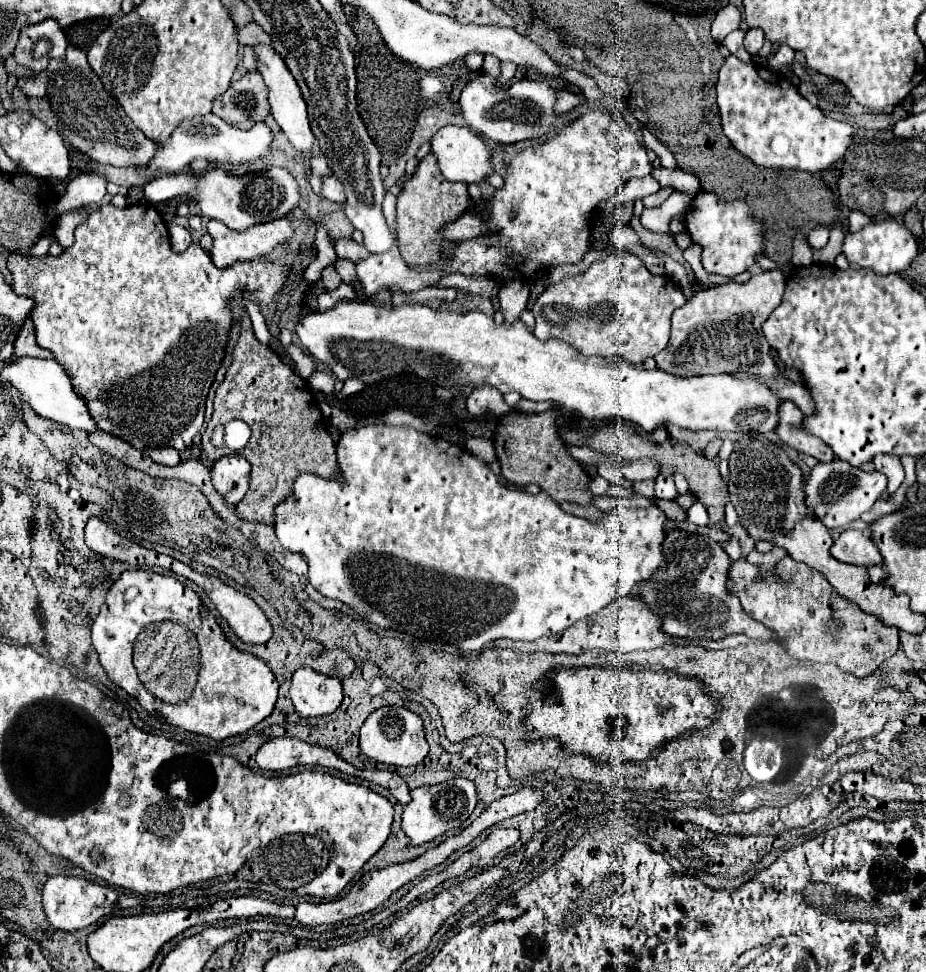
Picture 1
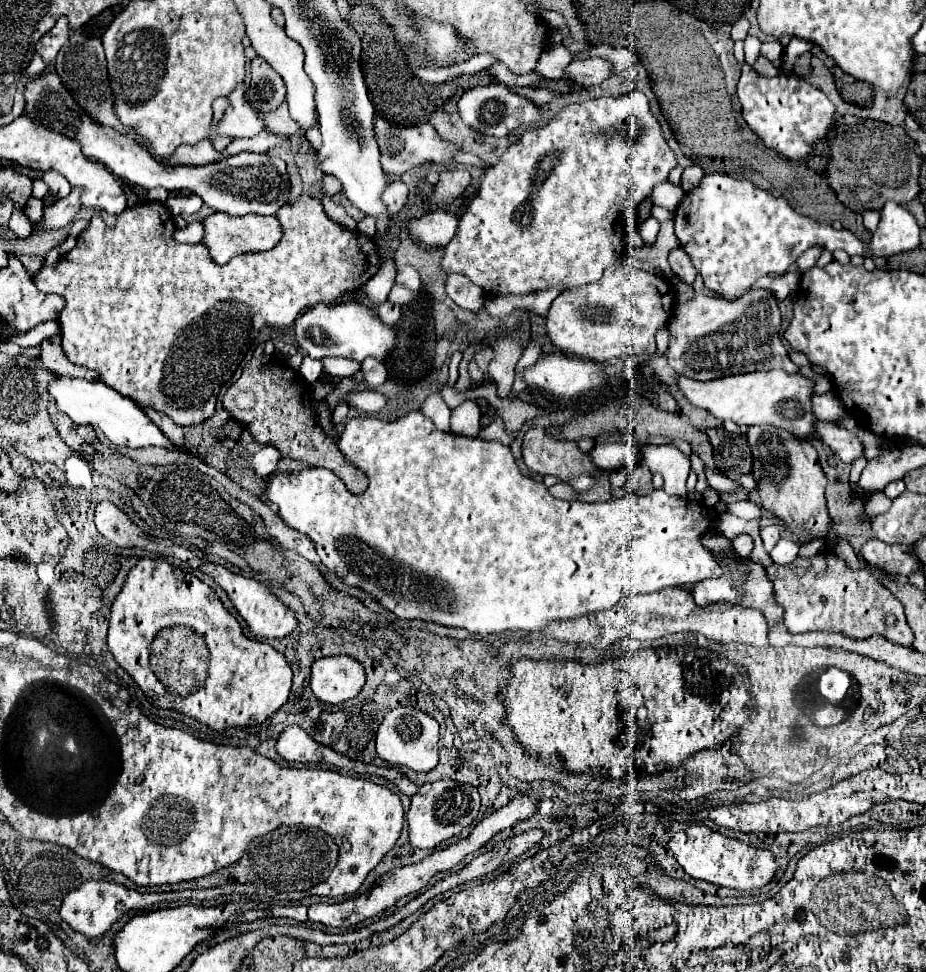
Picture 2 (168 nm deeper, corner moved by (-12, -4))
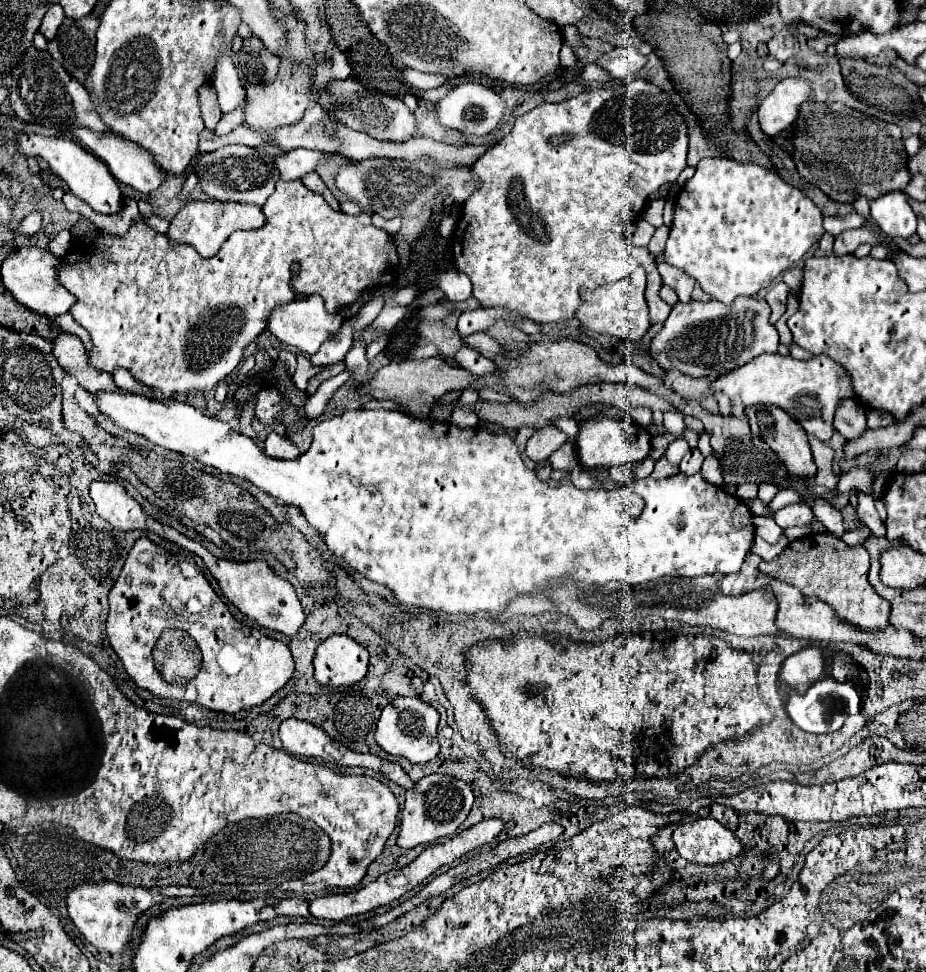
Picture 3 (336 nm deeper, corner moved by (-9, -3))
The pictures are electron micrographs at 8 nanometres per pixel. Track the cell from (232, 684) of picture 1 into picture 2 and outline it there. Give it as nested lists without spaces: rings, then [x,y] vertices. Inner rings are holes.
[[[140,558],[128,572],[110,610],[108,648],[140,690],[152,698],[154,706],[162,708],[162,700],[168,700],[170,708],[214,730],[264,722],[288,700],[292,686],[292,668],[278,650],[268,642],[246,638],[238,620],[222,606],[218,594],[208,584],[162,558]],[[172,626],[188,626],[196,634],[202,634],[210,652],[208,678],[192,696],[168,696],[164,684],[148,668],[148,646],[162,628]]]

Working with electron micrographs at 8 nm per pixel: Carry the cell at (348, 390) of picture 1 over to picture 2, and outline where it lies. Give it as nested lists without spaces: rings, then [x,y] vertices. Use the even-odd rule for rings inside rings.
[[[366,358],[362,362],[362,372],[364,372],[364,382],[370,388],[376,388],[386,380],[386,366],[376,358]]]

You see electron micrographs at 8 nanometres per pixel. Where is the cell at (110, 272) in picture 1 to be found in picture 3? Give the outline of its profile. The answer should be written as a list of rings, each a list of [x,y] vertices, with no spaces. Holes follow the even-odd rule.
[[[295,179],[295,181],[277,181],[277,189],[275,193],[265,201],[263,205],[263,213],[267,217],[267,225],[259,231],[237,231],[233,233],[223,245],[221,245],[221,257],[211,257],[211,259],[203,259],[193,247],[181,243],[169,243],[169,239],[161,233],[157,233],[155,229],[151,229],[145,221],[135,221],[129,231],[125,235],[109,235],[109,233],[103,233],[103,231],[97,231],[93,235],[87,235],[87,237],[77,237],[73,239],[67,255],[63,257],[61,261],[61,269],[59,269],[59,283],[69,289],[75,297],[77,297],[77,303],[69,309],[71,317],[89,331],[91,335],[91,343],[93,347],[87,349],[87,359],[89,359],[89,365],[95,367],[97,371],[103,371],[103,373],[109,373],[113,375],[115,369],[123,367],[127,369],[135,381],[139,383],[145,383],[147,387],[153,387],[153,389],[159,389],[161,391],[161,401],[169,401],[169,399],[175,399],[177,395],[189,395],[189,393],[197,393],[197,391],[203,391],[203,393],[209,393],[219,381],[223,381],[241,361],[243,357],[243,351],[245,347],[257,339],[257,335],[261,335],[265,329],[267,329],[267,323],[265,319],[269,319],[269,311],[273,311],[273,307],[281,305],[281,303],[291,303],[293,299],[299,299],[299,297],[309,297],[313,293],[319,293],[323,299],[325,299],[325,307],[327,311],[339,311],[341,307],[347,307],[351,303],[357,301],[357,297],[361,295],[361,291],[369,289],[369,287],[381,287],[381,285],[389,285],[395,281],[397,277],[397,269],[399,269],[399,257],[397,257],[397,251],[395,251],[395,243],[393,239],[377,229],[373,223],[371,223],[371,217],[367,213],[361,213],[357,217],[351,217],[343,211],[333,211],[325,199],[309,189],[305,189],[305,185],[301,183],[301,179]]]

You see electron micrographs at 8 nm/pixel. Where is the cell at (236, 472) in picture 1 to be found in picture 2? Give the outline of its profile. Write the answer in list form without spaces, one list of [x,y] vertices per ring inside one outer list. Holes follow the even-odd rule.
[[[268,444],[252,456],[252,462],[248,464],[248,470],[252,470],[252,474],[258,476],[258,478],[266,478],[268,474],[272,474],[276,470],[278,462],[280,462],[280,450]]]

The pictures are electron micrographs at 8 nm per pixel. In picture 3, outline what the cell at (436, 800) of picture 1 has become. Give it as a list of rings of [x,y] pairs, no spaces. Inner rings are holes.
[[[437,773],[423,777],[421,781],[415,783],[413,789],[407,791],[397,845],[403,849],[413,849],[417,845],[435,843],[437,839],[453,835],[469,815],[473,801],[475,801],[473,791],[465,781],[459,781],[451,775],[437,775]]]

